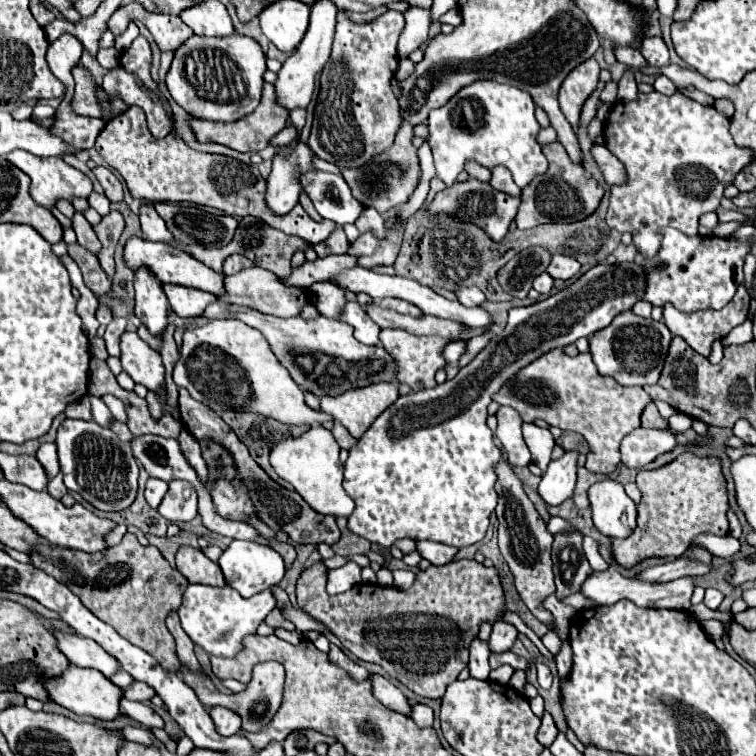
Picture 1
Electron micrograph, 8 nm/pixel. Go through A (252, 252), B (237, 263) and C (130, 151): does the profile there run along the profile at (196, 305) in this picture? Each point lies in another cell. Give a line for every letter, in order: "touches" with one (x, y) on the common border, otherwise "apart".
A: apart
B: apart
C: apart

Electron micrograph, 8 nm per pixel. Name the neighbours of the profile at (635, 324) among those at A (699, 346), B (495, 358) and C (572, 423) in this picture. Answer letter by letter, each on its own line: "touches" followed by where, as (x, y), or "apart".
A: touches (668, 328)
B: touches (610, 322)
C: touches (610, 375)

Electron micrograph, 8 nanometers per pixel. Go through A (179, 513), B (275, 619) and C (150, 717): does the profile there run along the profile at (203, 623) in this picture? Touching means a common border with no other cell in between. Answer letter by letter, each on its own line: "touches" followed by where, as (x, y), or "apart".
A: apart
B: touches (268, 614)
C: apart

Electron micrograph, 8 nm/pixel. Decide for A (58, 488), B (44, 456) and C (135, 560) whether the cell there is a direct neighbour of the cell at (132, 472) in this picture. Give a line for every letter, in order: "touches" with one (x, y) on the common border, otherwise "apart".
A: touches (63, 482)
B: touches (57, 456)
C: apart

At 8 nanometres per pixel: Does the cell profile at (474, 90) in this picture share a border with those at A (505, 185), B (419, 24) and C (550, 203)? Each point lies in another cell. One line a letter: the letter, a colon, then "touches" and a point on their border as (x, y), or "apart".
A: touches (509, 172)
B: apart
C: touches (541, 173)

